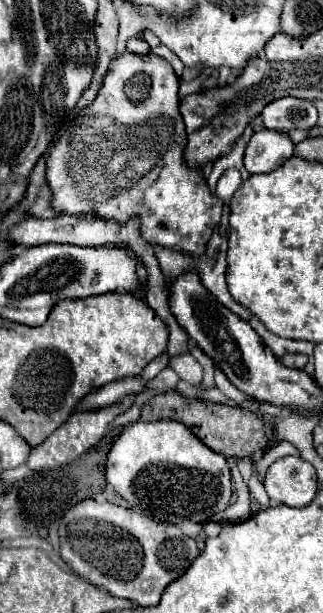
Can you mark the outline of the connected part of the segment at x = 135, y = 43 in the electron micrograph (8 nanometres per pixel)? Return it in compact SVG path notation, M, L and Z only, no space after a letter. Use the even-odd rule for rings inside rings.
M131 38L131 40L127 42L127 50L135 52L135 54L149 54L151 46L149 46L143 38Z

